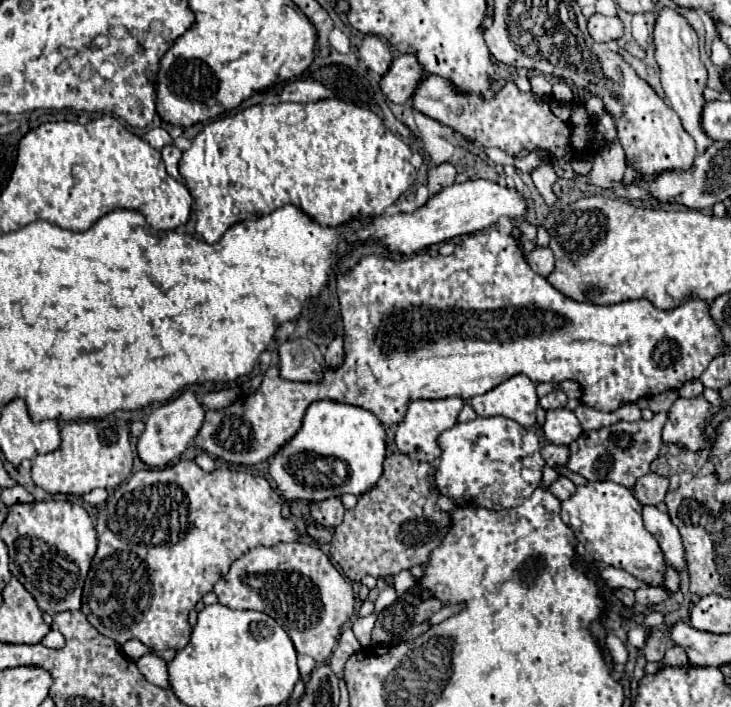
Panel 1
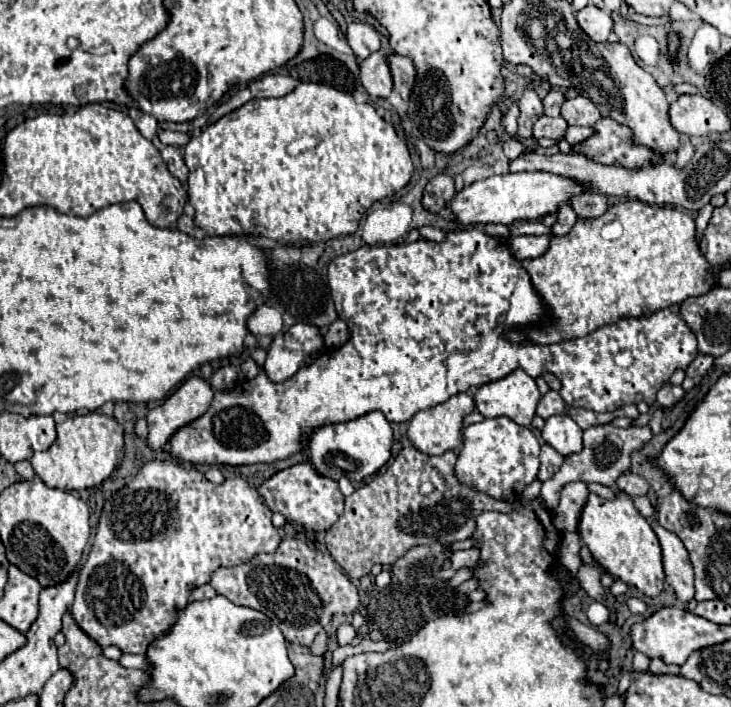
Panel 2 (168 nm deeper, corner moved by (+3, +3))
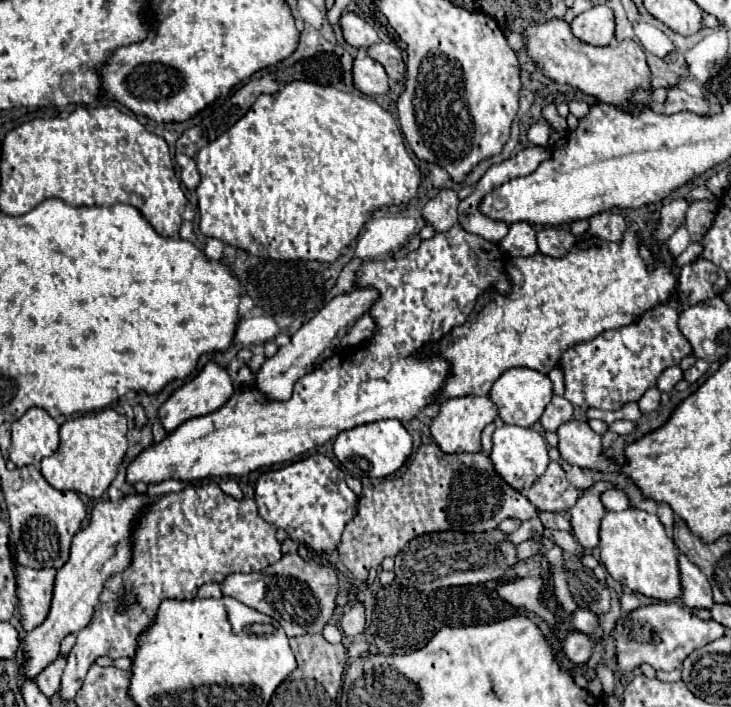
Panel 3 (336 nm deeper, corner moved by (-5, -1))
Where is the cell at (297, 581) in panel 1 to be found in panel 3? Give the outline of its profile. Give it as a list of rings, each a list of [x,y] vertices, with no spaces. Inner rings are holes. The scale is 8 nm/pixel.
[[[289,552],[261,572],[229,574],[221,582],[221,592],[223,596],[231,596],[249,608],[275,618],[287,636],[303,636],[321,632],[331,620],[335,598],[341,592],[341,580],[331,566],[323,566],[313,558],[305,560],[297,552]]]

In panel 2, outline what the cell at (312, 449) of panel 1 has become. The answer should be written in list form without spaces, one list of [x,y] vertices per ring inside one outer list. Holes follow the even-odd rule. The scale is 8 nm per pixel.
[[[369,412],[349,422],[321,426],[319,430],[313,432],[305,452],[321,474],[333,478],[345,476],[351,482],[359,482],[367,476],[373,476],[391,458],[391,446],[393,446],[391,424],[381,412]]]

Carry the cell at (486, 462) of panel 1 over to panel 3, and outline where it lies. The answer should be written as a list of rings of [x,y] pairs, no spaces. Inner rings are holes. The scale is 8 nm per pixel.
[[[501,424],[493,432],[493,448],[491,448],[491,464],[493,470],[517,492],[529,490],[547,470],[549,456],[547,456],[547,444],[541,438],[539,432],[531,428],[521,428],[521,426],[511,426],[511,424]]]

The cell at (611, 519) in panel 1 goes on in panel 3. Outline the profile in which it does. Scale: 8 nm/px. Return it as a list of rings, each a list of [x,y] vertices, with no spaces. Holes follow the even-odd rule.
[[[637,508],[607,512],[601,520],[599,540],[601,562],[605,564],[607,572],[623,586],[663,602],[671,602],[673,598],[681,596],[677,550],[655,514],[647,514]]]

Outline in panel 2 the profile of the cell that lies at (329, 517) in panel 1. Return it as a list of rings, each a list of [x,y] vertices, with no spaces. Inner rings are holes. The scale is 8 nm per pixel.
[[[301,462],[301,464],[275,472],[271,478],[263,480],[263,484],[257,488],[257,492],[263,498],[263,504],[271,512],[283,514],[287,518],[287,522],[299,524],[307,532],[325,532],[343,514],[345,496],[341,494],[337,480],[319,474],[311,462]]]

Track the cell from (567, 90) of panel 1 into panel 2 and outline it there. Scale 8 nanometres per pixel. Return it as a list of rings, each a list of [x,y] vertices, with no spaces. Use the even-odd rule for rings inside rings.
[[[553,88],[553,90],[545,96],[545,100],[543,100],[543,112],[545,112],[547,116],[559,116],[559,110],[561,110],[563,100],[565,100],[565,96],[563,96],[559,90]]]

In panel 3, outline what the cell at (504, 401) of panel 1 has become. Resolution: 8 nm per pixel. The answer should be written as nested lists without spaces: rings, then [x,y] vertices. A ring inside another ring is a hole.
[[[511,368],[493,384],[489,398],[497,406],[499,418],[505,424],[517,424],[517,426],[529,428],[541,418],[545,406],[551,402],[553,386],[551,386],[551,380],[541,372],[535,372],[531,368]]]

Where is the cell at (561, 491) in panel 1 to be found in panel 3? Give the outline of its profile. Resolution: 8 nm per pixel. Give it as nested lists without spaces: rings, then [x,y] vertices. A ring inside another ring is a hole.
[[[595,482],[591,488],[581,492],[577,504],[569,510],[569,522],[581,546],[595,548],[599,544],[599,522],[605,514],[601,494],[615,488],[613,482]]]

